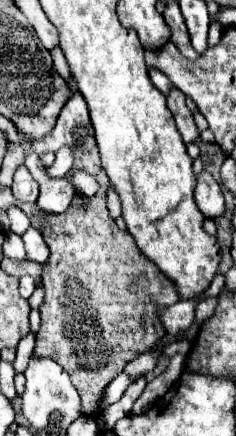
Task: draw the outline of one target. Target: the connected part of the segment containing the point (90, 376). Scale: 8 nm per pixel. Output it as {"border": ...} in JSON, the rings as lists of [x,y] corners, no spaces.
{"border":[[[106,172],[98,174],[98,182],[100,190],[96,196],[88,198],[88,208],[70,206],[62,214],[50,214],[50,224],[42,232],[44,242],[50,248],[50,258],[42,270],[46,298],[40,306],[42,326],[38,330],[38,346],[32,354],[32,358],[54,358],[70,374],[70,380],[80,394],[82,414],[86,418],[94,418],[94,410],[102,406],[104,388],[112,382],[112,378],[118,376],[138,354],[154,348],[154,344],[166,334],[158,322],[156,308],[170,306],[180,300],[174,282],[142,256],[132,234],[120,230],[108,214],[106,192],[110,188],[110,180]]]}

